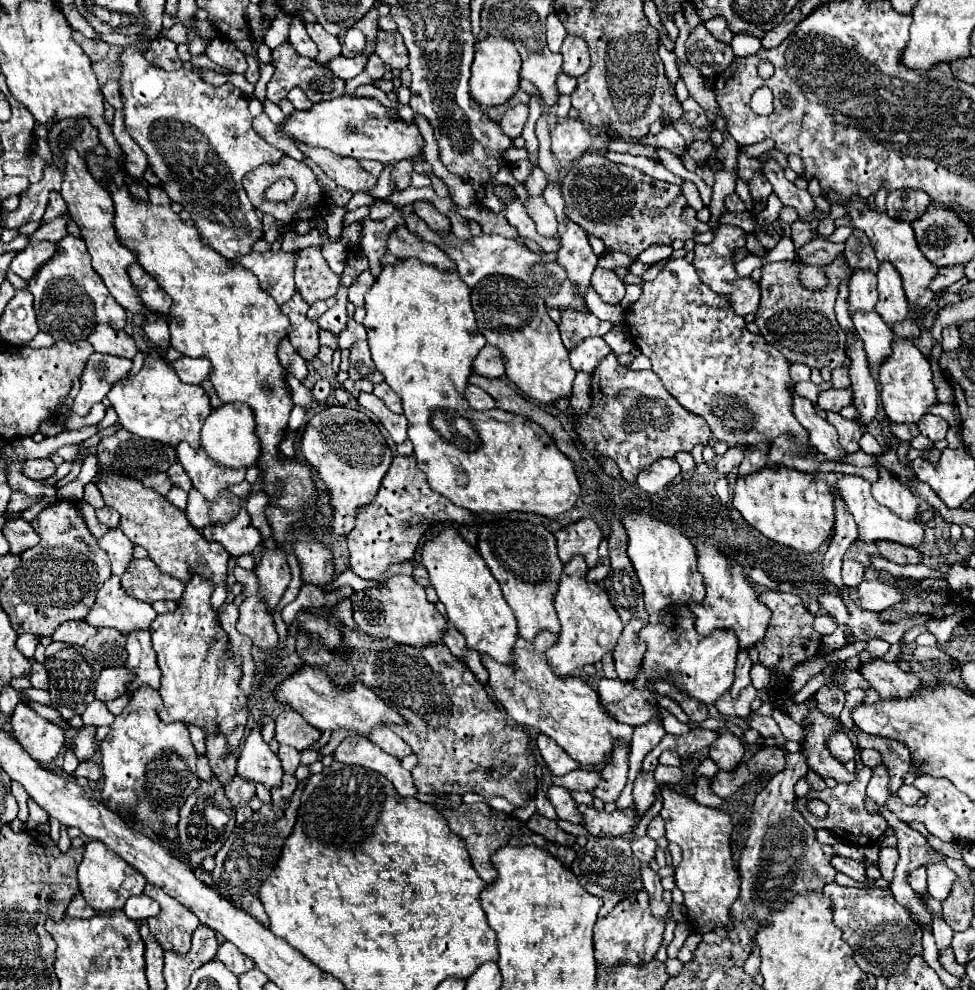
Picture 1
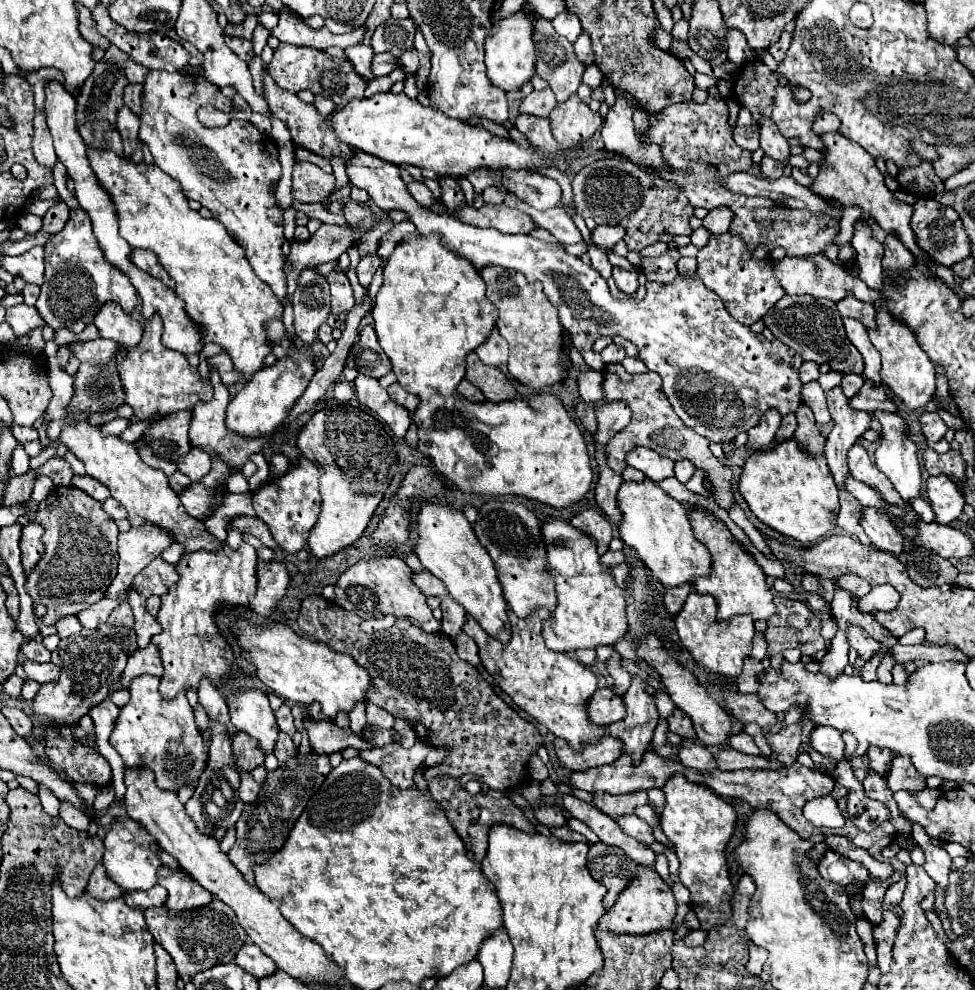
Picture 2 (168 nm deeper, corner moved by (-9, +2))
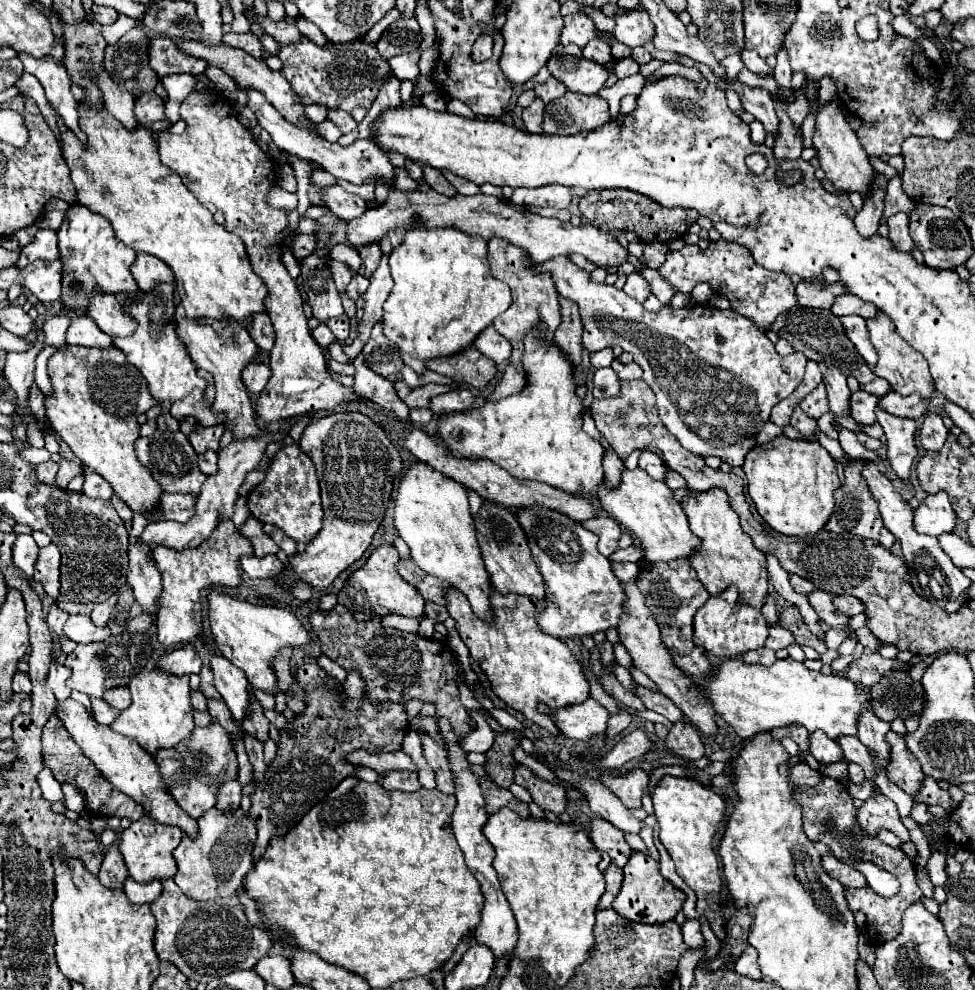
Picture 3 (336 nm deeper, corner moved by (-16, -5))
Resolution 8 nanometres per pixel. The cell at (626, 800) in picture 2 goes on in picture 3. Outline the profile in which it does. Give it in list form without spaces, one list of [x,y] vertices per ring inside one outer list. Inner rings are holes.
[[[636,770],[636,772],[628,772],[624,776],[610,776],[610,774],[602,774],[600,776],[602,784],[620,798],[620,802],[632,810],[632,808],[640,808],[642,806],[642,794],[644,788],[648,786],[648,774],[644,770]]]

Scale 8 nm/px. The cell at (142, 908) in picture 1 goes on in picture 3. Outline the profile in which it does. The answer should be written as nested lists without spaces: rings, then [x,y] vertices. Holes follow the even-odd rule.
[[[132,878],[124,882],[124,892],[132,904],[152,904],[162,894],[162,884],[154,880],[152,884],[136,884]]]

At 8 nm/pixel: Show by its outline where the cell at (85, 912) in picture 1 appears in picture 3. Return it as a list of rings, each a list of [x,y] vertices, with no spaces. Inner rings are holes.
[[[112,844],[110,850],[104,856],[102,868],[98,872],[98,880],[112,890],[122,890],[124,888],[124,880],[128,878],[128,870],[124,868],[124,860],[118,852],[118,846]]]

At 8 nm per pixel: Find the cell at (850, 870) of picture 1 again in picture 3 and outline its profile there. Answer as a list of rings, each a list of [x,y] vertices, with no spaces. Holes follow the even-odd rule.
[[[824,854],[822,864],[824,864],[824,870],[832,878],[836,878],[844,888],[864,888],[866,886],[866,878],[858,870],[854,870],[852,866],[834,858],[832,854]]]

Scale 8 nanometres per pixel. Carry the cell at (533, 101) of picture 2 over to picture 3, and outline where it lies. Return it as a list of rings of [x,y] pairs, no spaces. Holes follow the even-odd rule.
[[[548,78],[546,84],[534,86],[534,92],[536,92],[536,96],[538,96],[544,104],[552,104],[556,98],[560,98],[560,96],[566,94],[566,88],[564,88],[564,84],[560,84],[556,78]]]

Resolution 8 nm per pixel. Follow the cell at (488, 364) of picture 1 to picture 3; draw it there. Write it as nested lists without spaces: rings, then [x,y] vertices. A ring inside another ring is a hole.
[[[488,326],[484,332],[480,332],[480,336],[474,340],[474,346],[496,364],[506,362],[512,350],[510,342],[494,326]]]

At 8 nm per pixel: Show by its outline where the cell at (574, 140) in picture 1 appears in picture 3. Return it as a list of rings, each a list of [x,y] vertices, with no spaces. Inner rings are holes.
[[[566,92],[560,100],[552,102],[550,108],[546,108],[542,130],[544,134],[570,136],[600,128],[610,120],[608,102],[600,96],[580,96]]]

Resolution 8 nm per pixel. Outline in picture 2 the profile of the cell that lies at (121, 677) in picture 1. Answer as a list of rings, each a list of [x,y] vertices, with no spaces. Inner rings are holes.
[[[149,645],[149,647],[145,647],[145,649],[137,649],[137,651],[129,657],[127,667],[125,667],[123,675],[121,675],[121,687],[123,687],[123,689],[129,689],[129,683],[131,683],[137,675],[143,675],[143,673],[161,677],[163,667],[161,667],[161,659],[159,659],[159,653],[157,653],[157,645]]]

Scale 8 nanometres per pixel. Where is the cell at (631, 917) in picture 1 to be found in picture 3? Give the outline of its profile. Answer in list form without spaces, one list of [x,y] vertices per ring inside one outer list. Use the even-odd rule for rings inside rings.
[[[632,852],[632,860],[624,866],[624,882],[622,888],[612,902],[612,908],[626,920],[642,922],[642,924],[664,924],[676,918],[682,910],[686,894],[678,890],[672,882],[668,882],[658,868],[658,862],[642,852]]]

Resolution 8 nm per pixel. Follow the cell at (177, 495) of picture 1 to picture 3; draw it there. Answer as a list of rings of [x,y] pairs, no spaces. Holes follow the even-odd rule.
[[[156,430],[148,438],[138,438],[136,440],[136,454],[140,456],[140,462],[156,476],[164,492],[182,492],[182,494],[198,494],[202,482],[206,476],[196,468],[196,452],[190,446],[188,438],[178,430],[178,432],[160,432]]]

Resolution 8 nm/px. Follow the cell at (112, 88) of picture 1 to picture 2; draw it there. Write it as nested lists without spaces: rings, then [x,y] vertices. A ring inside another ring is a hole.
[[[127,85],[125,87],[125,105],[135,113],[135,115],[141,115],[141,93],[143,93],[143,87],[141,85]]]

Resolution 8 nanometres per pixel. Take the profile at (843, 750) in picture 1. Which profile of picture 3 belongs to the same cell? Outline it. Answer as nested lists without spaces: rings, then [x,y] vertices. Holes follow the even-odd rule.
[[[824,732],[810,734],[810,754],[820,764],[834,764],[844,758],[840,744],[836,740],[828,740],[828,736],[824,736]]]

